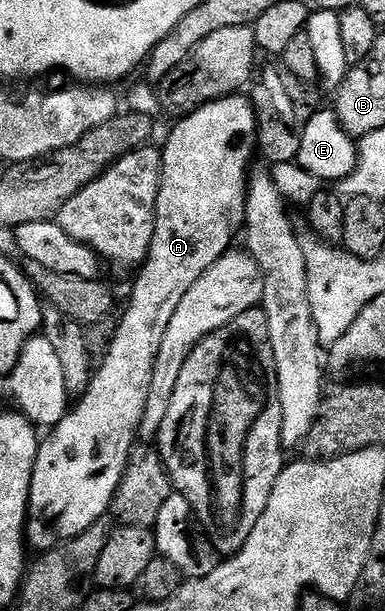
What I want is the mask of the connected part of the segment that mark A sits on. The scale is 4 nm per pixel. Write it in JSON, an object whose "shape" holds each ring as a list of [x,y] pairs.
{"shape":[[[236,94],[234,96],[226,96],[220,100],[214,100],[209,104],[203,104],[197,111],[191,112],[190,115],[182,117],[178,121],[179,124],[167,136],[167,145],[162,145],[161,155],[163,157],[163,179],[159,182],[159,197],[157,198],[157,206],[155,207],[155,229],[153,230],[153,238],[149,246],[149,254],[147,259],[143,261],[138,269],[139,277],[135,280],[135,285],[131,288],[131,301],[127,304],[127,309],[123,312],[123,321],[119,324],[119,329],[115,332],[115,337],[111,340],[111,345],[107,348],[107,357],[103,361],[98,361],[97,367],[94,369],[91,377],[91,385],[87,391],[78,399],[76,404],[79,404],[68,411],[65,419],[58,424],[50,433],[51,436],[42,441],[39,445],[39,453],[35,459],[35,469],[33,470],[33,478],[31,479],[31,502],[27,509],[27,531],[26,539],[29,541],[32,549],[39,548],[40,553],[49,552],[53,548],[59,547],[65,540],[72,540],[81,534],[85,534],[85,530],[89,530],[89,526],[93,526],[97,521],[104,519],[110,513],[111,503],[115,497],[117,486],[123,477],[123,471],[127,469],[127,459],[131,457],[131,449],[136,447],[137,437],[139,436],[139,427],[143,421],[145,408],[149,402],[150,383],[153,382],[153,366],[157,362],[157,350],[161,350],[161,342],[165,338],[165,330],[169,330],[169,322],[173,319],[173,313],[177,310],[177,306],[181,303],[181,298],[185,298],[187,291],[193,287],[193,282],[197,282],[197,278],[201,278],[201,274],[205,274],[205,270],[209,270],[209,266],[213,266],[213,262],[217,262],[217,258],[221,258],[226,252],[232,251],[235,240],[235,235],[240,235],[241,229],[244,227],[247,219],[247,185],[249,183],[249,173],[251,168],[251,155],[256,155],[257,152],[257,108],[253,103],[250,104],[246,100],[246,95]]]}

